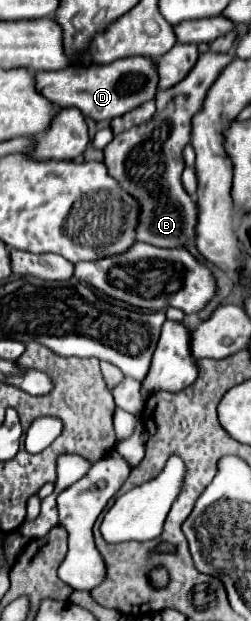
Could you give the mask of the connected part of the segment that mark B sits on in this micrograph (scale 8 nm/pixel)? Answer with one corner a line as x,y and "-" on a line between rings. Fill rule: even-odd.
199,54
197,66
175,86
159,90
157,112
153,118
137,128
121,132
105,148
105,164
109,174
119,180
121,188
133,194
141,204
141,222
137,228
137,240
159,248
179,248
195,238
197,204
189,198
181,184
183,148
189,144
191,114
203,104
209,86
219,72
233,60
233,54

